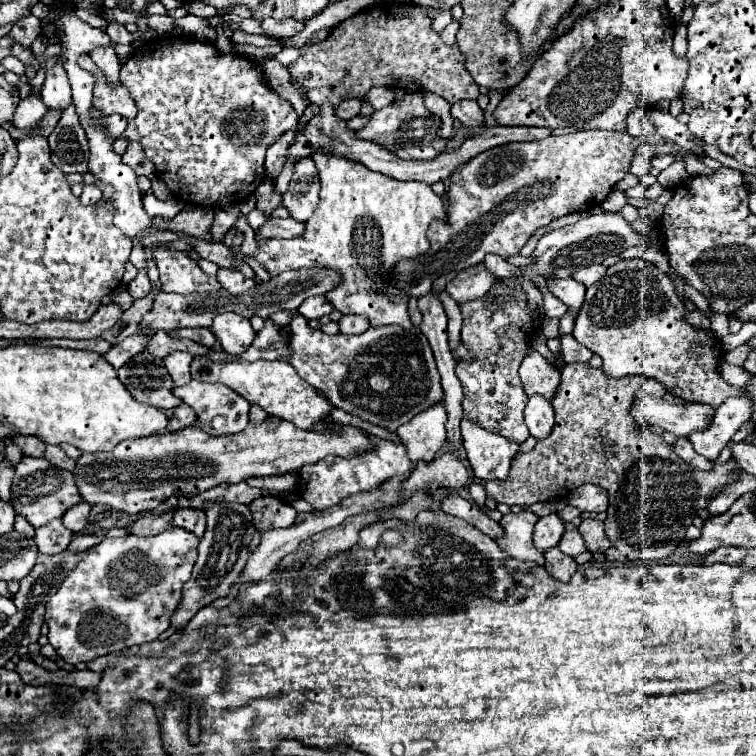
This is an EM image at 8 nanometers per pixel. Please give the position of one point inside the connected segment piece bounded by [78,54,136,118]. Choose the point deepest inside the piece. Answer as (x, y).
(107, 98)

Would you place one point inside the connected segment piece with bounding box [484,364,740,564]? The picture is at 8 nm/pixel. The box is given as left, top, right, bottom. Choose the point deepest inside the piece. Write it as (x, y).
(596, 440)

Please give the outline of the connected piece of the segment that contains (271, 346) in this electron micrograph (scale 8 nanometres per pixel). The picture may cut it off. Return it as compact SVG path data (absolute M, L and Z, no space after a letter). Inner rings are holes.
M266 320L266 326L256 334L254 342L250 344L248 352L242 352L240 356L228 356L226 352L210 350L208 358L214 362L232 362L232 360L280 360L284 354L288 354L288 336L280 332L276 324Z

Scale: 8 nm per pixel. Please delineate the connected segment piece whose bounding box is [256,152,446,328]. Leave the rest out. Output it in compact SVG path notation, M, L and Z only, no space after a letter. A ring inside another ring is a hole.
M314 152L312 160L318 168L322 188L320 188L320 204L314 216L306 220L304 234L290 240L272 238L272 240L258 242L260 252L256 254L256 260L268 270L270 278L286 270L296 270L296 268L314 266L314 264L334 270L340 274L340 282L324 296L338 312L366 316L370 326L374 328L388 326L388 324L412 328L414 324L408 316L408 294L392 284L392 272L400 260L412 260L430 250L430 242L426 238L428 226L434 220L446 220L446 208L442 204L442 198L436 196L432 188L424 182L400 182L384 174L372 172L364 168L364 164L340 160L338 156Z

